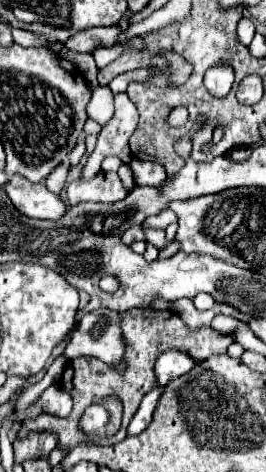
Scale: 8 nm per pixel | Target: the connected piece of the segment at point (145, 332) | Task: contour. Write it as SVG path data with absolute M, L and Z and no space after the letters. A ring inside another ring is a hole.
M127 309L123 313L119 313L121 317L121 331L123 331L123 341L125 341L125 371L117 371L113 367L97 359L91 359L91 357L81 357L81 359L75 359L75 361L69 361L65 371L63 371L63 377L61 377L61 389L65 389L71 397L73 397L73 411L69 417L61 419L61 417L51 417L51 415L41 415L33 421L25 421L21 431L17 433L17 437L25 437L29 431L55 431L59 435L59 443L73 449L75 445L81 443L93 442L93 439L89 439L84 434L77 434L77 421L81 419L83 411L91 405L91 403L99 403L103 397L107 395L119 395L119 399L123 401L123 425L119 429L117 435L109 437L109 439L95 439L95 443L101 443L101 445L113 445L113 443L119 443L125 439L127 435L127 425L133 417L133 413L137 411L139 403L141 403L141 397L153 389L157 385L157 379L153 375L153 365L155 365L155 359L167 351L167 349L181 349L185 353L189 353L193 359L199 359L199 361L205 361L207 357L213 357L213 355L221 355L221 353L227 353L227 347L231 343L235 343L235 335L223 335L223 333L217 333L215 329L211 327L201 327L199 331L191 331L177 313L173 311L143 311L143 309Z

